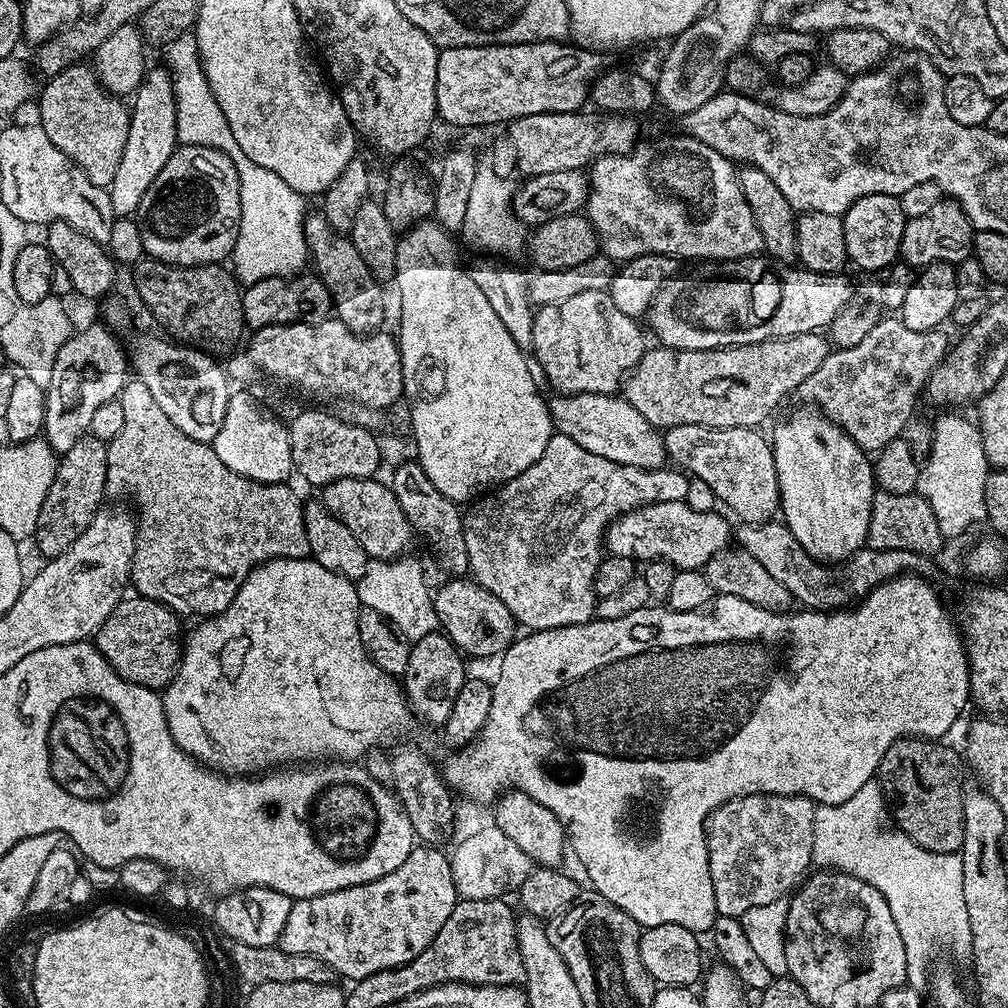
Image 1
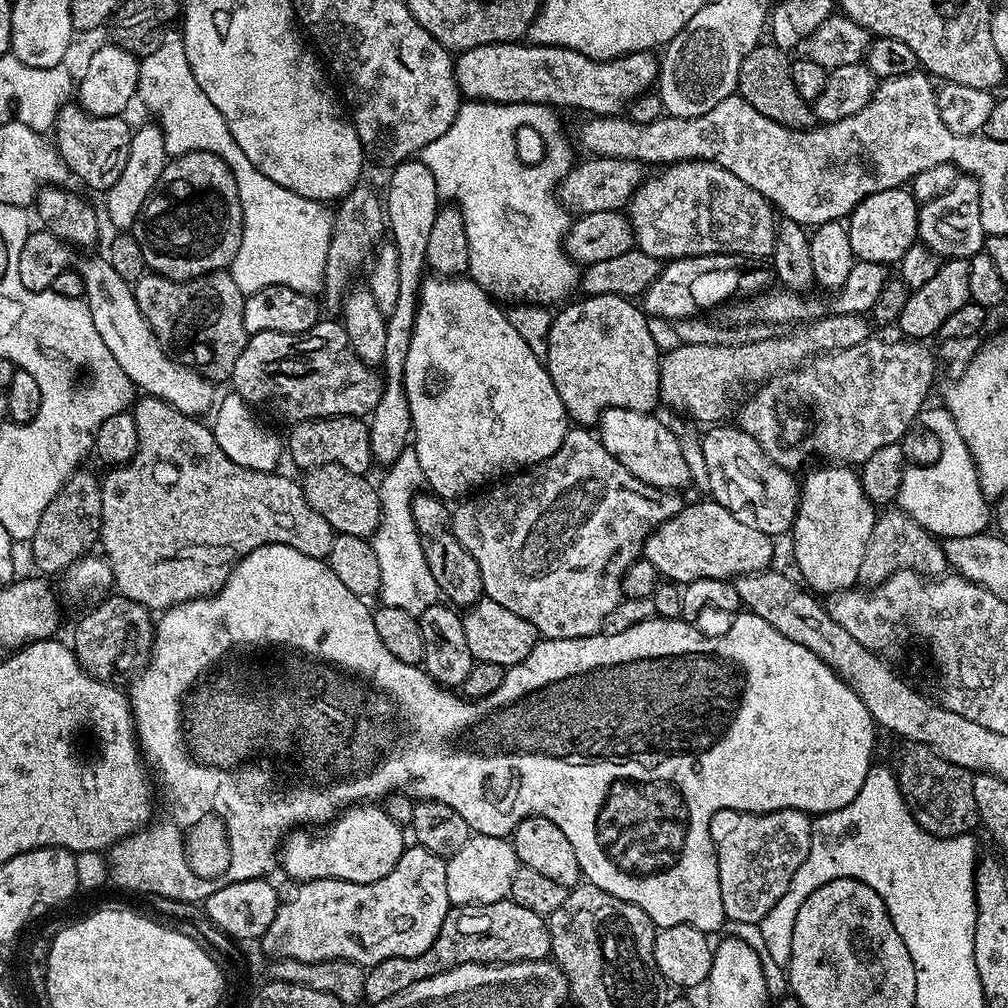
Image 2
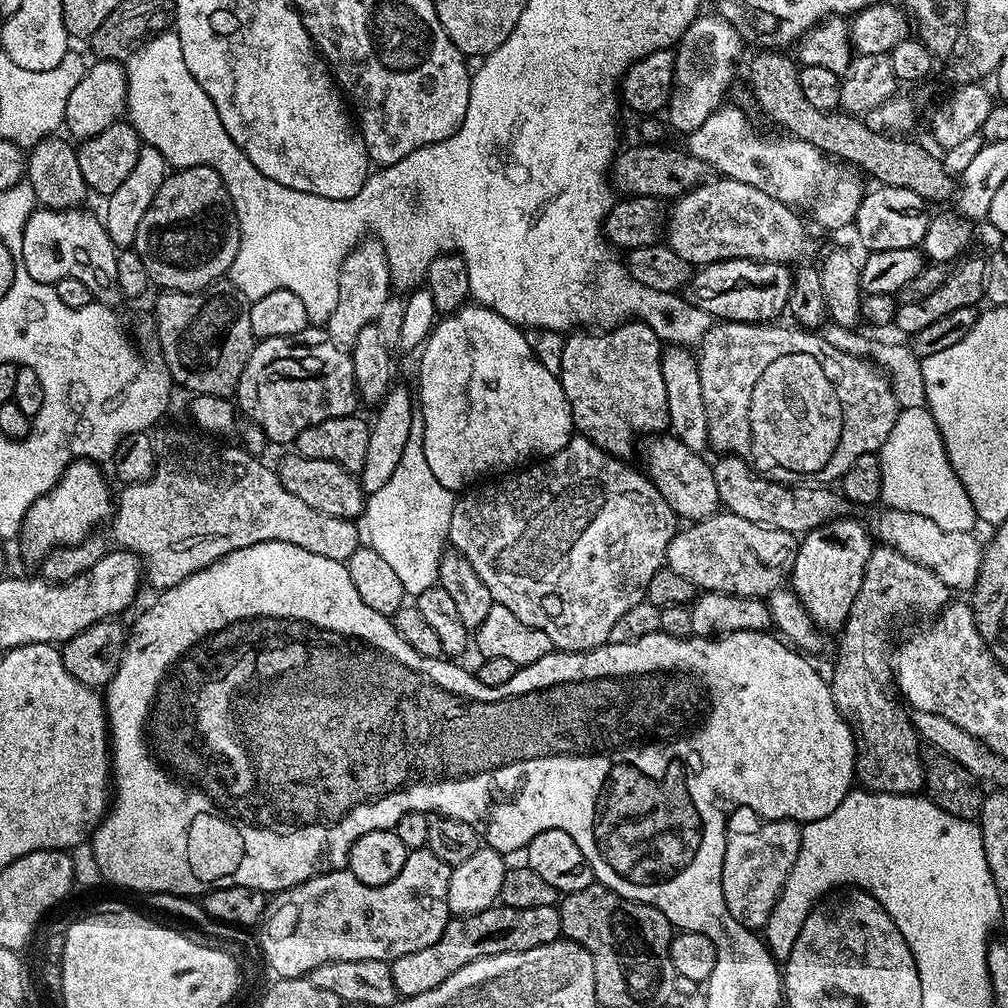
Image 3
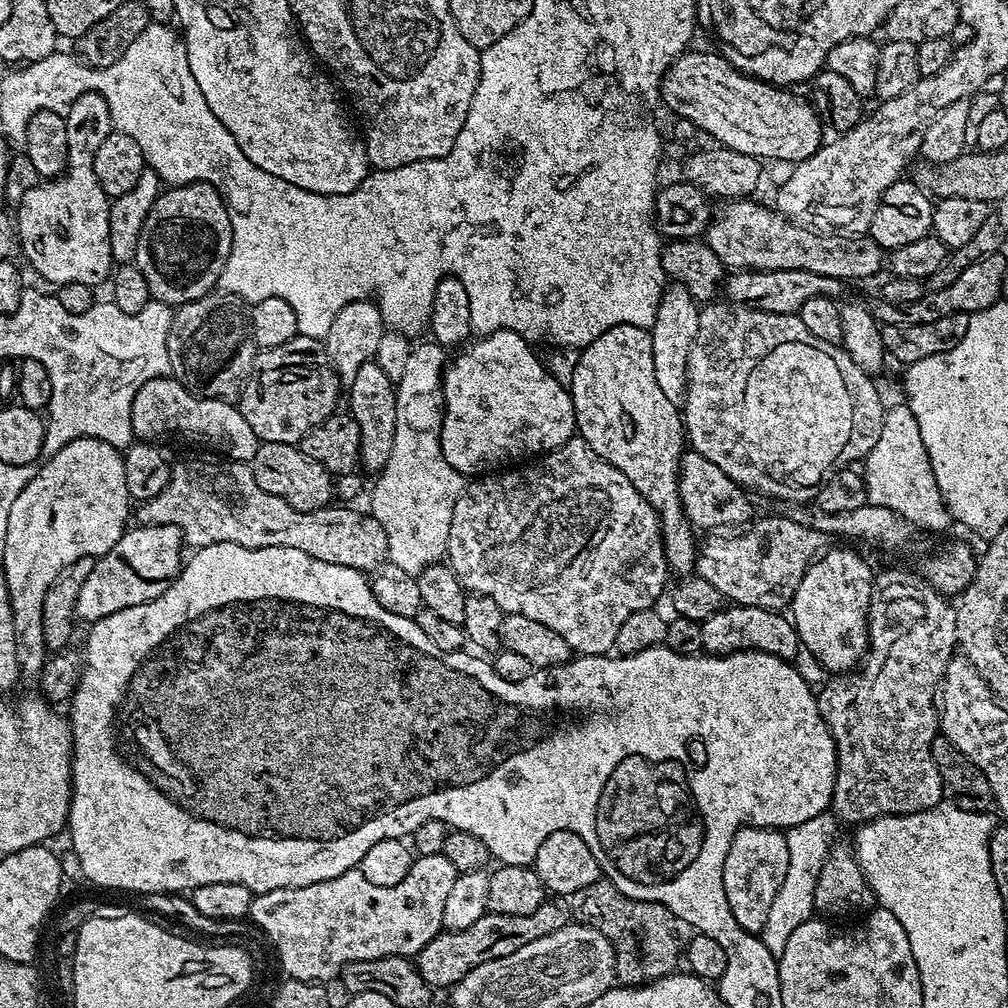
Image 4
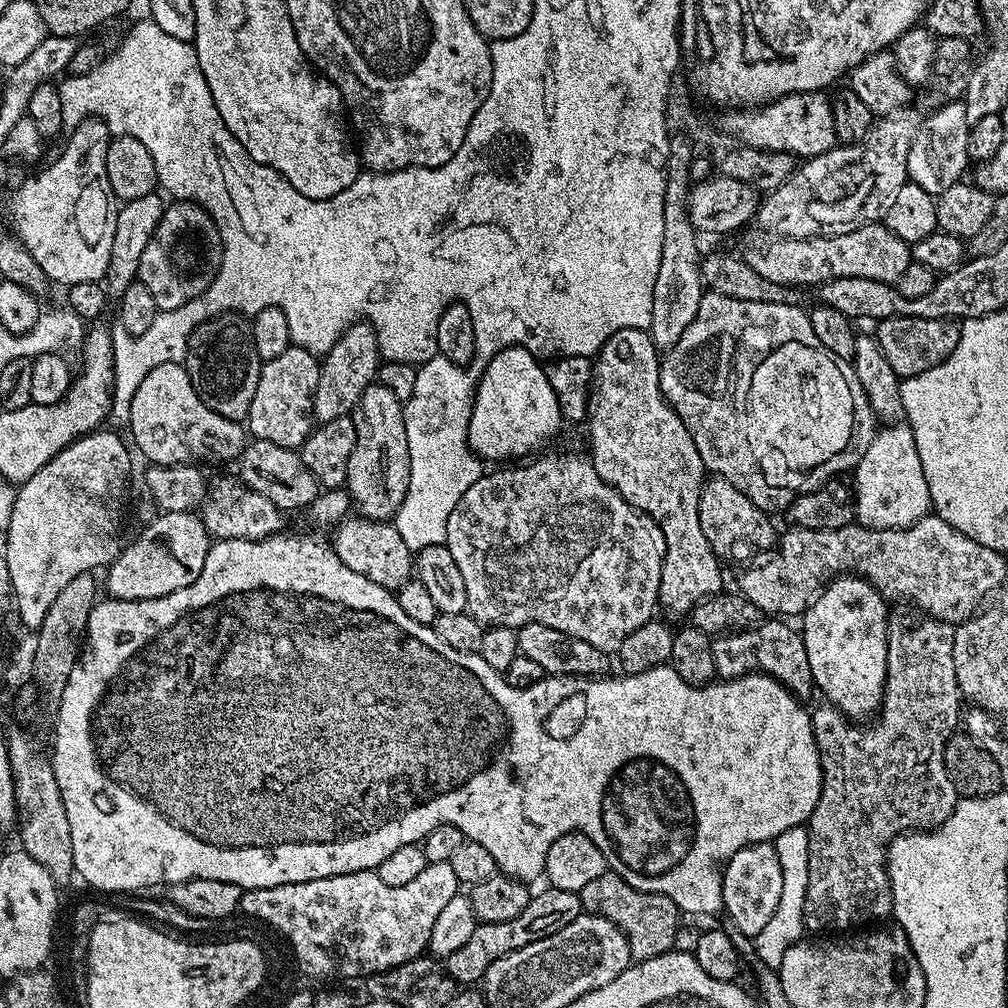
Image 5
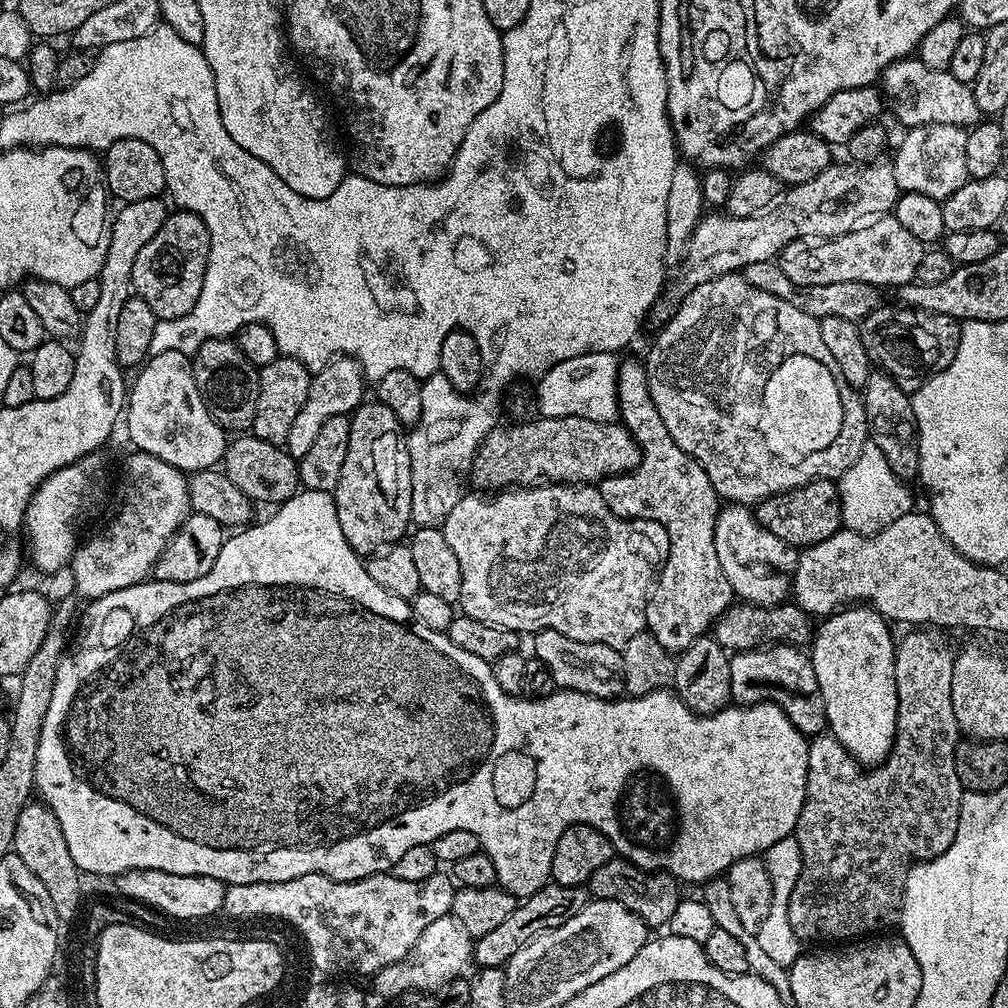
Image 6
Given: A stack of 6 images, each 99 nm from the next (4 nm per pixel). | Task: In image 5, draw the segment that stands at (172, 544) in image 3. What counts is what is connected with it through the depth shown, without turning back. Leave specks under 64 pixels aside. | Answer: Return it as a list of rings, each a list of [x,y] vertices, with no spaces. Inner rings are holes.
[[[235,475],[232,476],[220,476],[216,481],[213,479],[209,483],[208,494],[199,509],[198,515],[204,521],[209,537],[216,540],[264,540],[267,536],[277,535],[283,529],[280,527],[284,524],[285,513],[278,506],[274,506],[270,498],[262,498],[258,490],[250,490],[250,486],[246,486],[243,480]],[[341,519],[335,525],[336,533],[330,539],[330,547],[339,560],[354,574],[362,574],[362,578],[370,578],[378,586],[389,590],[398,590],[414,576],[414,554],[402,542],[402,534],[398,534],[395,523],[383,520]]]

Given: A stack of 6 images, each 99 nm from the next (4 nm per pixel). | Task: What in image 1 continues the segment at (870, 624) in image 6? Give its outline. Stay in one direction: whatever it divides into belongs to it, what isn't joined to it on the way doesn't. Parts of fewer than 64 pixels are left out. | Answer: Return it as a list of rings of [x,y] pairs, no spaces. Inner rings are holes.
[[[800,406],[770,432],[783,523],[821,562],[843,562],[868,543],[870,510],[878,491],[869,453],[815,406]]]

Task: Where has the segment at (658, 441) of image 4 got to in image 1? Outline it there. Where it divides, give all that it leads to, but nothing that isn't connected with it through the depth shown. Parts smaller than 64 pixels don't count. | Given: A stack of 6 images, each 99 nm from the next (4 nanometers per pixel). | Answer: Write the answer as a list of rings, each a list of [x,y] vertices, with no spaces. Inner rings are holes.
[[[586,290],[585,293],[583,294],[574,294],[574,298],[566,298],[566,302],[562,302],[561,304],[555,304],[554,306],[539,306],[535,309],[535,313],[536,313],[536,318],[534,320],[534,342],[532,343],[530,352],[531,355],[534,357],[534,360],[535,360],[534,355],[536,355],[537,361],[535,360],[535,363],[538,365],[538,368],[539,368],[538,363],[540,363],[540,368],[542,371],[544,371],[545,378],[548,379],[549,382],[552,383],[554,387],[556,387],[555,391],[557,393],[563,394],[565,396],[573,396],[574,394],[606,394],[607,396],[610,396],[619,393],[621,391],[624,381],[627,380],[628,378],[629,372],[631,372],[632,369],[635,368],[637,362],[639,362],[640,359],[644,357],[644,353],[646,351],[646,343],[644,344],[645,329],[643,327],[641,327],[642,329],[640,329],[639,326],[636,325],[639,324],[637,317],[627,316],[626,314],[622,314],[622,310],[618,310],[618,306],[614,306],[614,302],[611,300],[611,298],[609,298],[607,292],[599,292],[598,290]]]

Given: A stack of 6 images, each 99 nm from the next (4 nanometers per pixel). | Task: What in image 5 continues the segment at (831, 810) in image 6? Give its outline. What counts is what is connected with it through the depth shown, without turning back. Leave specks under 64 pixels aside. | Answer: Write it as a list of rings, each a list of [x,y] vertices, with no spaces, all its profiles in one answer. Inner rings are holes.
[[[893,615],[888,621],[888,673],[884,683],[884,702],[875,719],[865,724],[850,722],[839,708],[827,702],[821,703],[821,708],[813,707],[810,712],[824,771],[822,794],[806,825],[808,881],[804,928],[812,934],[844,934],[849,930],[863,929],[868,926],[863,924],[871,920],[887,921],[884,919],[892,916],[888,845],[906,832],[939,828],[956,808],[958,793],[946,774],[944,761],[944,743],[962,724],[962,697],[954,674],[956,629],[933,616],[915,615]]]

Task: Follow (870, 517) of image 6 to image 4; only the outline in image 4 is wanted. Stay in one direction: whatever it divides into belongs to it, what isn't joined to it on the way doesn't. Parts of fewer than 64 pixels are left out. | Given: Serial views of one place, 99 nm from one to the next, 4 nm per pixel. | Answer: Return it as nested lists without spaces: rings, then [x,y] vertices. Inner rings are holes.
[[[900,402],[893,408],[891,405],[885,411],[882,434],[878,434],[878,442],[874,442],[863,461],[862,471],[869,504],[894,510],[894,514],[906,518],[916,530],[925,528],[928,532],[940,532],[947,524],[953,523],[952,515],[942,498],[942,490],[938,490],[938,482],[934,480],[926,446],[922,446],[918,418],[914,418],[907,403]]]

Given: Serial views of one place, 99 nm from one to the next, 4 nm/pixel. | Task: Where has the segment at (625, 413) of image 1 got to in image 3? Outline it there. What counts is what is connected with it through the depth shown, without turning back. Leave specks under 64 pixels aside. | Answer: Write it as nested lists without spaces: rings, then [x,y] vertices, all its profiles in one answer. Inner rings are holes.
[[[656,434],[644,448],[644,456],[648,459],[646,475],[653,486],[666,498],[668,505],[676,511],[677,517],[685,521],[695,522],[712,516],[721,507],[718,494],[718,482],[714,482],[712,464],[704,461],[701,453],[688,449],[680,444],[678,437],[671,434]]]

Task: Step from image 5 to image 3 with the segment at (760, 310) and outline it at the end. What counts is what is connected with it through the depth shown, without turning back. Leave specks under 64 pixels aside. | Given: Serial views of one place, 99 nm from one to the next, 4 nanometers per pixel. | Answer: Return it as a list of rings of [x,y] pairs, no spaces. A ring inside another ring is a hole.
[[[733,320],[713,323],[712,329],[704,335],[704,341],[698,345],[698,361],[702,386],[702,399],[706,408],[708,423],[708,443],[717,453],[731,454],[738,448],[738,456],[754,467],[748,454],[748,426],[746,426],[746,394],[750,392],[750,384],[764,368],[766,360],[770,362],[772,354],[776,354],[774,346],[784,348],[782,352],[812,352],[818,348],[828,350],[830,342],[826,342],[815,331],[805,330],[799,326],[783,328],[783,323],[739,324]]]

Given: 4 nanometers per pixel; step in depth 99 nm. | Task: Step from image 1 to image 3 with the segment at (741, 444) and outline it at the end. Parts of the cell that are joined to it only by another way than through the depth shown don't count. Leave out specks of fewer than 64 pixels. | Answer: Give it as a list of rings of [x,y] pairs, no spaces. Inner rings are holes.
[[[724,454],[719,457],[720,461],[712,464],[712,473],[714,482],[718,482],[718,494],[720,503],[727,511],[733,512],[738,518],[746,518],[750,522],[764,524],[767,528],[777,528],[787,532],[803,534],[809,532],[811,528],[816,528],[820,524],[828,524],[832,520],[843,520],[851,517],[854,512],[854,506],[846,499],[843,491],[833,489],[828,486],[789,486],[786,484],[777,484],[774,480],[767,480],[753,472],[751,466],[739,456]]]

